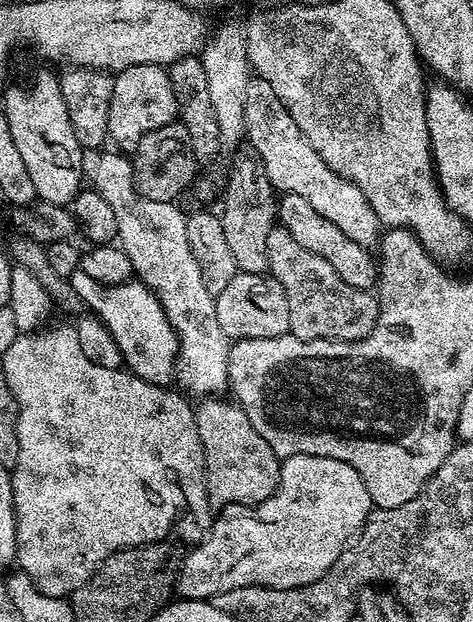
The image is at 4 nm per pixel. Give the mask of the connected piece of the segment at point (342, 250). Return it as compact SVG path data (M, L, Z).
M279 196L278 223L279 226L288 230L290 237L294 237L294 241L298 241L298 245L303 245L306 249L310 249L310 253L318 253L318 257L324 258L334 268L334 273L338 273L338 277L342 277L342 281L346 281L346 285L363 291L377 286L378 263L373 252L369 248L358 245L358 241L350 241L350 237L346 237L346 233L342 233L342 229L338 229L338 225L326 221L326 217L322 217L322 213L316 212L303 197Z

